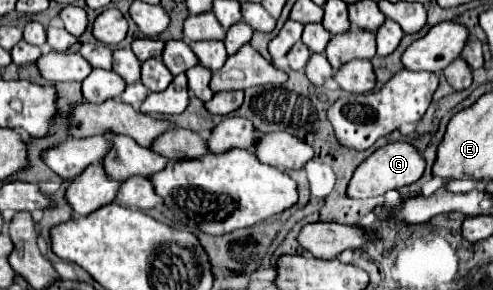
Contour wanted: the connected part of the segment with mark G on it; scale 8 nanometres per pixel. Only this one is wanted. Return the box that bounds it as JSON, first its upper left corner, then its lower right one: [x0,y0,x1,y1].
[348,141,426,199]

